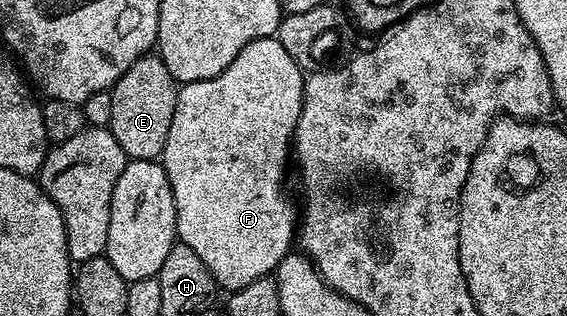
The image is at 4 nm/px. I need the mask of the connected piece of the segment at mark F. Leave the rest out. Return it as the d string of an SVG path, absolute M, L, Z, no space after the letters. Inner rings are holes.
M274 37L259 38L243 50L215 78L207 78L199 82L182 84L177 90L177 101L175 102L175 118L171 118L171 130L167 134L167 142L159 157L160 163L165 166L165 173L169 179L169 185L173 191L173 201L177 211L177 240L186 244L195 254L199 254L203 266L211 270L214 282L222 289L229 292L237 292L243 286L251 286L261 276L268 276L279 266L281 259L289 255L295 244L295 233L299 228L299 212L289 205L285 192L281 189L281 183L285 180L285 163L291 160L291 145L294 143L297 134L297 123L299 122L299 110L303 104L303 90L305 89L306 73L283 50L283 46Z

